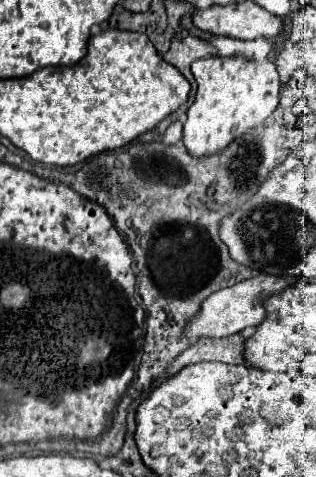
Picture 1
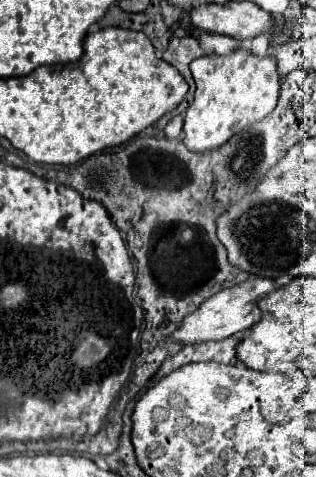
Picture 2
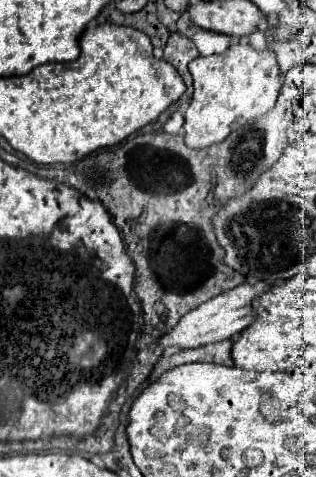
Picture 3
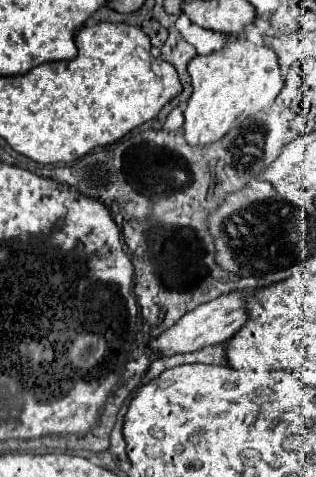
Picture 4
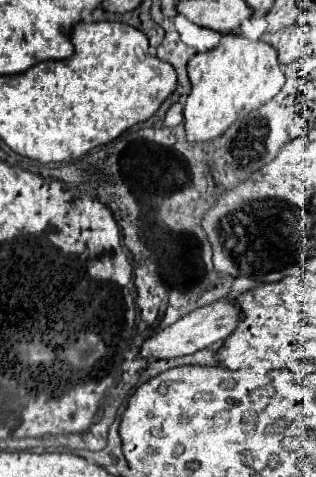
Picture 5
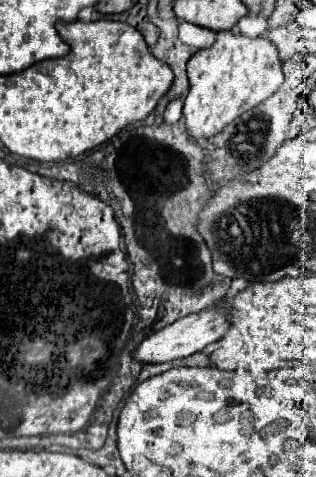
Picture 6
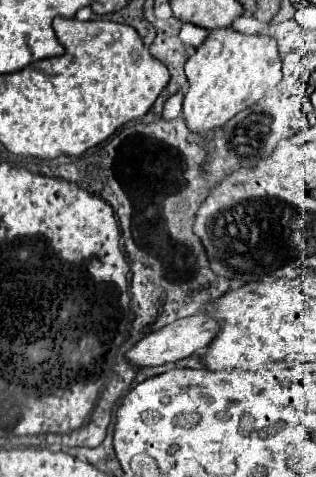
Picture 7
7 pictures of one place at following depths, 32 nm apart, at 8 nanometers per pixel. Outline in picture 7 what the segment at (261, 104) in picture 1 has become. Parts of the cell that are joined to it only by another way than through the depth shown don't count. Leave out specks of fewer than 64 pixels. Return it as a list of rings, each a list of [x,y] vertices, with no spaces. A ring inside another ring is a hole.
[[[232,28],[210,30],[210,38],[200,48],[196,48],[196,52],[186,62],[188,92],[184,96],[182,114],[190,132],[204,134],[204,132],[222,128],[228,120],[232,120],[232,116],[236,116],[244,108],[250,108],[252,104],[262,100],[266,90],[280,82],[280,76],[282,76],[280,68],[282,68],[282,60],[278,56],[276,42],[270,36],[246,36]]]

